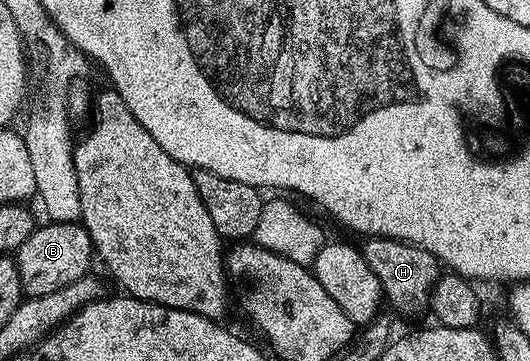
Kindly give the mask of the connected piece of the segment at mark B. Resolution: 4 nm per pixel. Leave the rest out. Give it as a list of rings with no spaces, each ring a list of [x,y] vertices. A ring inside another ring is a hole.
[[[48,221],[46,225],[36,225],[29,240],[25,240],[19,245],[17,251],[23,293],[28,298],[57,292],[57,288],[65,288],[65,284],[73,284],[73,280],[81,280],[92,269],[91,237],[82,224]]]

